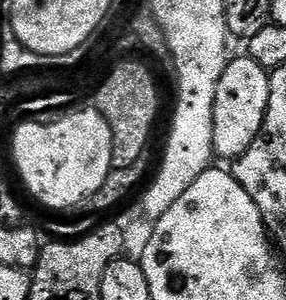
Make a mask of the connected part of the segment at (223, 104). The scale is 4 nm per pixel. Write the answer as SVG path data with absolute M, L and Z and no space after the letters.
M231 58L227 62L224 73L220 77L220 85L216 85L214 102L214 154L219 160L221 158L227 161L239 159L250 148L252 141L256 141L264 125L269 92L269 74L266 68L254 59Z

